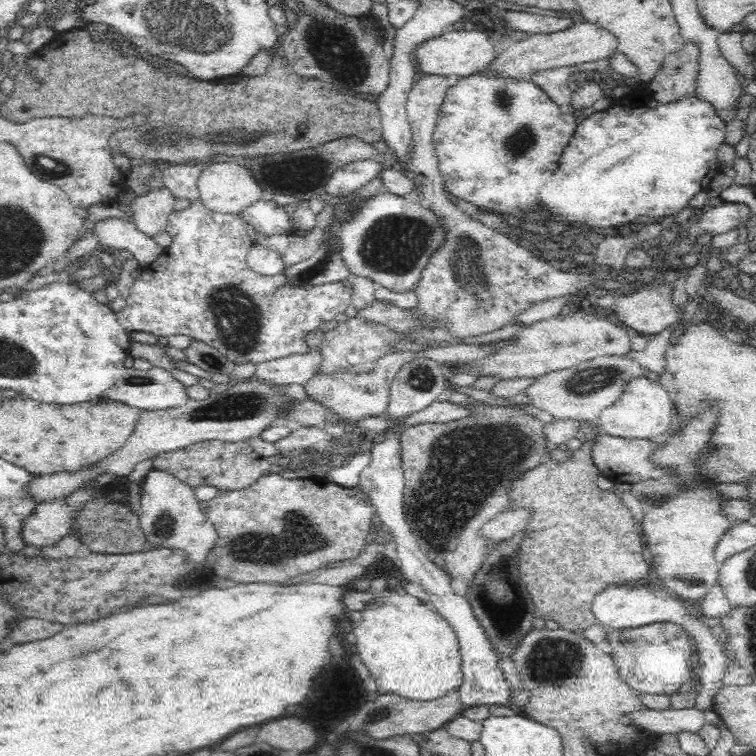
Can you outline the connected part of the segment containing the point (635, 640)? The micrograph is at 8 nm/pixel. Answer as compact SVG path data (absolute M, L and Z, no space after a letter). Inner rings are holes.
M662 622L624 631L610 630L606 644L623 681L639 694L672 694L682 690L684 682L697 682L697 672L690 662L693 651L690 637L678 624Z

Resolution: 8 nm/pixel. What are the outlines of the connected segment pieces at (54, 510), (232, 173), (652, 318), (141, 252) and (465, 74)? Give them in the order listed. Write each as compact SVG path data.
M73 492L67 501L52 500L36 506L36 512L23 525L25 545L52 547L68 534L69 520L73 512L84 503L93 492Z
M228 160L214 164L201 164L200 176L196 180L198 200L208 210L220 214L241 214L250 204L264 198L266 192L258 186L250 171L240 164L228 164Z
M659 272L648 289L616 298L608 310L614 312L622 325L641 335L657 335L675 325L682 313L670 301L672 292L673 287L665 283Z
M129 215L98 221L95 224L95 233L99 238L100 249L110 250L115 254L121 249L128 250L141 268L146 268L163 252L152 236L136 228Z
M478 30L446 32L440 38L424 42L424 46L420 50L416 50L415 56L417 56L419 70L425 76L455 77L457 79L468 78L476 73L484 72L498 56L488 39L484 32L478 32Z

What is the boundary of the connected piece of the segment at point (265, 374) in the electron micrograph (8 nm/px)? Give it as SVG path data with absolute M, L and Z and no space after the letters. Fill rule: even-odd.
M319 347L311 348L304 354L290 354L284 358L260 362L255 365L254 376L266 382L274 382L280 387L289 384L303 385L318 370L321 358Z

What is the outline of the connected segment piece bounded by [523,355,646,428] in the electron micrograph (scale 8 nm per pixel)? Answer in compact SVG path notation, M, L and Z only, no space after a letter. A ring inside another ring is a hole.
M628 355L602 356L582 362L574 368L542 374L523 392L532 404L556 420L574 419L586 428L593 428L600 413L612 406L622 394L622 386L630 378L645 376L646 370Z

